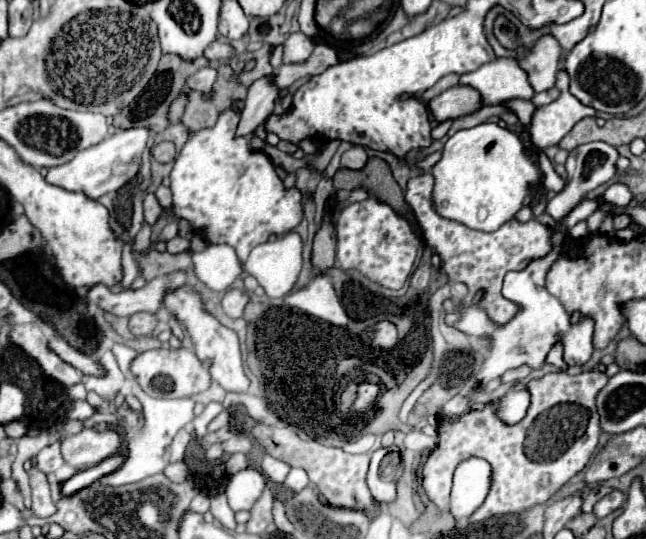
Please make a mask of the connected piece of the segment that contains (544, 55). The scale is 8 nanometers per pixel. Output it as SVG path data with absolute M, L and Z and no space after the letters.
M542 36L528 54L518 60L520 68L526 70L528 80L536 92L548 90L556 82L556 74L560 70L562 48L552 36Z

